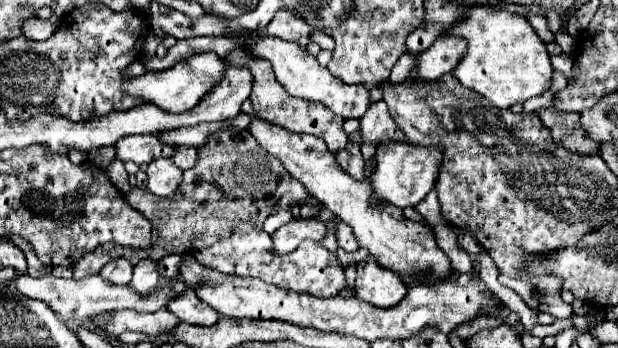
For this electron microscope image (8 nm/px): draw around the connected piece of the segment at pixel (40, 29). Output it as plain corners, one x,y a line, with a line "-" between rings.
31,17
29,21
23,21
23,25
25,25
23,33
25,33
27,39
39,39
39,41
43,41
43,39
47,39
49,35
55,33
55,29
57,29
57,19
51,17
51,19
47,19
47,21
41,21
41,19
37,19
37,17

